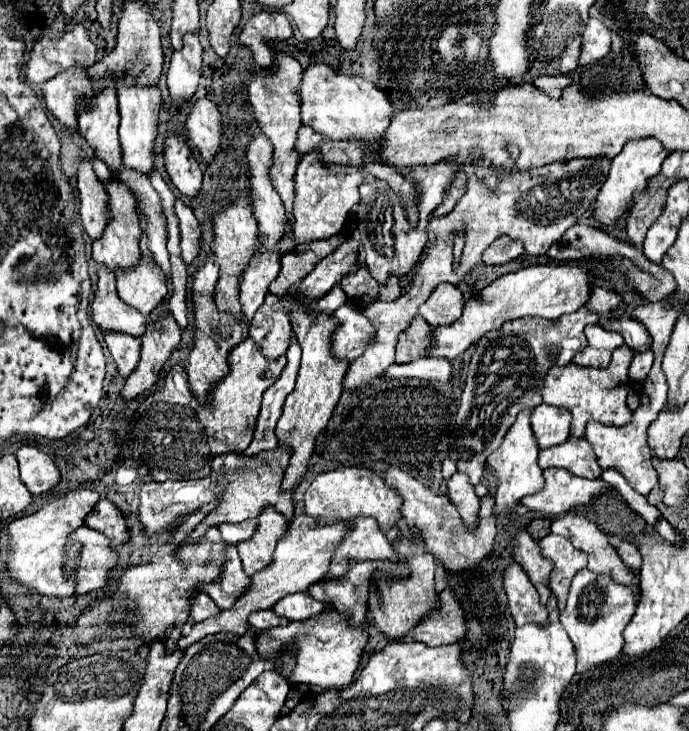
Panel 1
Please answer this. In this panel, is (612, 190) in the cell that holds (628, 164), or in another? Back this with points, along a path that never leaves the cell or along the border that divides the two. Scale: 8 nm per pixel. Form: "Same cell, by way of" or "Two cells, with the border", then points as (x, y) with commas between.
Same cell, by way of (627, 180)

